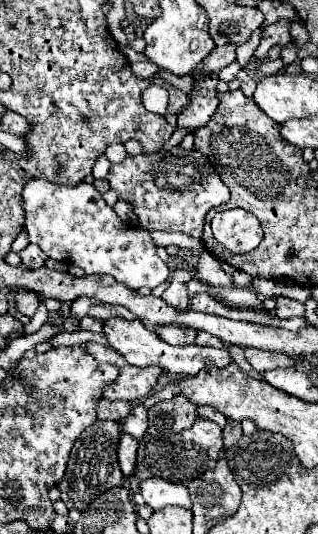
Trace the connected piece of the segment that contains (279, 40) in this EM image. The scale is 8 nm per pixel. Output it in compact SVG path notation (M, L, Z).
M279 20L271 26L265 28L263 32L263 38L261 38L261 44L259 48L255 50L255 58L267 58L267 52L273 48L273 46L287 46L287 44L295 44L295 40L291 38L289 34L289 20Z

